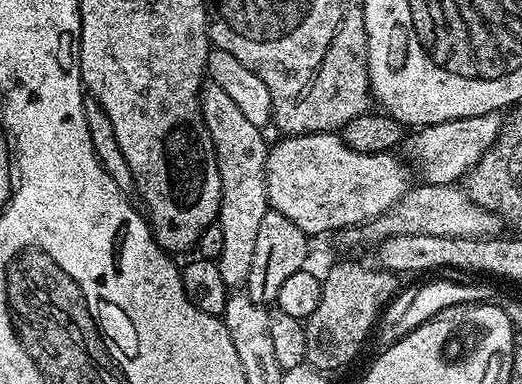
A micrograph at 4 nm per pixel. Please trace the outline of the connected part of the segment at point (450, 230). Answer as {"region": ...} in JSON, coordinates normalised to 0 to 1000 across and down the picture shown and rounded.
{"region":[[[805,482],[793,484],[776,516],[738,552],[724,570],[697,583],[695,602],[713,628],[747,622],[753,612],[831,612],[833,617],[887,617],[920,622],[954,609],[954,563],[904,529],[897,505],[875,482]]]}

